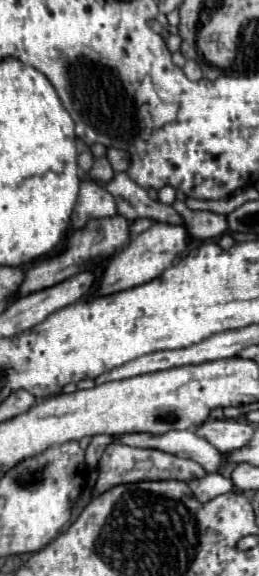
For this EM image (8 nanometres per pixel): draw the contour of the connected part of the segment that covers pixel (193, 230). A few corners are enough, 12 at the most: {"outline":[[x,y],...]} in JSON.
{"outline":[[183,201],[173,209],[183,213],[191,241],[217,239],[227,231],[225,215],[191,211]]}

